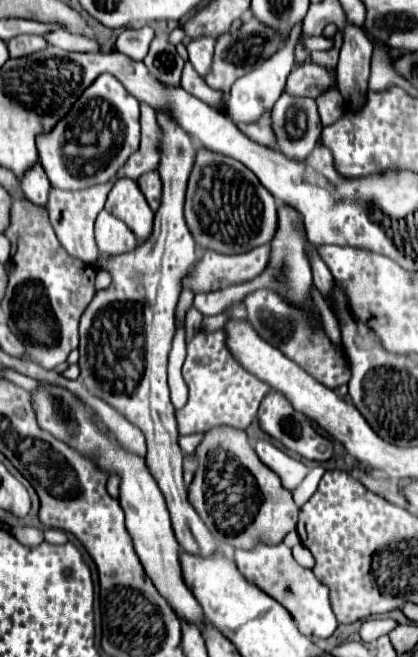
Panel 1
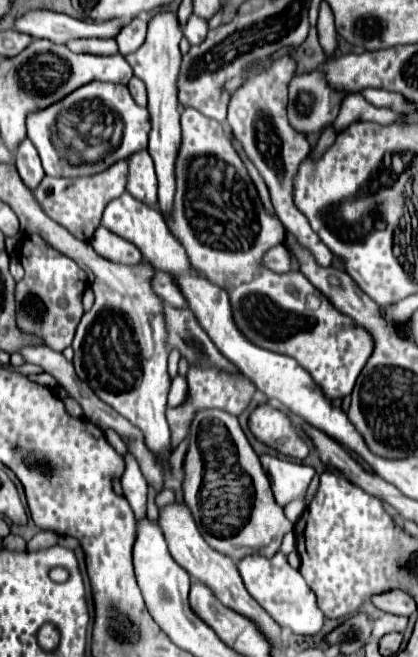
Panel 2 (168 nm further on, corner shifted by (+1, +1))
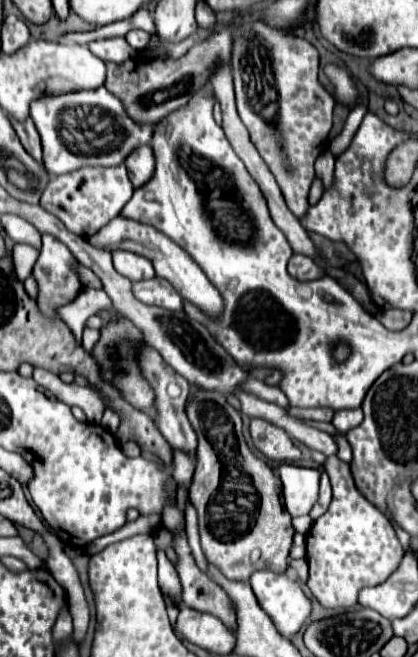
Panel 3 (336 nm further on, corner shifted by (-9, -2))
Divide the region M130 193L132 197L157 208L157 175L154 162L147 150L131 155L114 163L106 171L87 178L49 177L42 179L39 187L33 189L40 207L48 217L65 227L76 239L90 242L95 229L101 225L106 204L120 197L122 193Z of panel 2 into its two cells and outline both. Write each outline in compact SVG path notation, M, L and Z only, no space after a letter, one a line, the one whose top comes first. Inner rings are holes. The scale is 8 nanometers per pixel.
M147 150L129 157L126 192L146 205L157 208L157 175L152 157Z
M129 158L121 159L106 171L87 178L49 177L42 179L39 187L33 189L40 207L48 217L65 227L76 239L90 242L95 229L101 225L106 204L126 192L129 171Z

